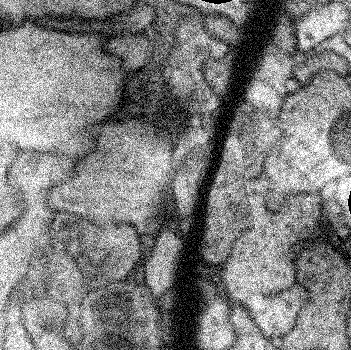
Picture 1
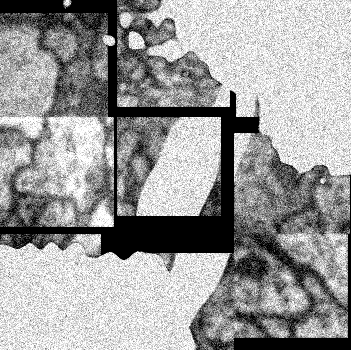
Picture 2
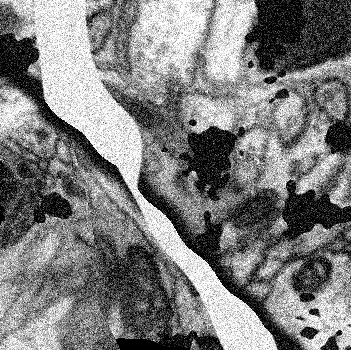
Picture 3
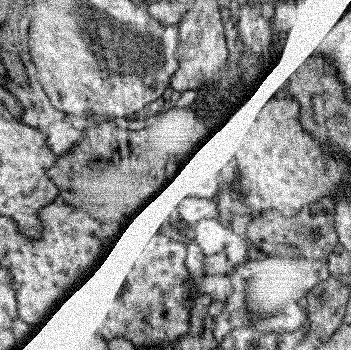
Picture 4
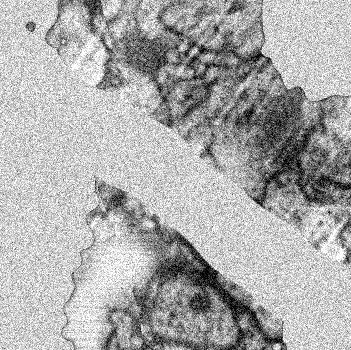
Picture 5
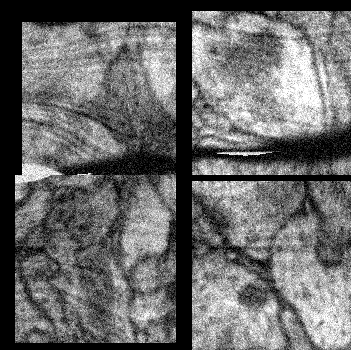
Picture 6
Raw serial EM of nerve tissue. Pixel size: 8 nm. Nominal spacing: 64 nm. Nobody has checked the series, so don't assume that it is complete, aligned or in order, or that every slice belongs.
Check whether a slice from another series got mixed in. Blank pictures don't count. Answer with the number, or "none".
3

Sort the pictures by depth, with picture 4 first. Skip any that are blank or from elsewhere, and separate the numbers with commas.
4, 6, 1, 2, 5

